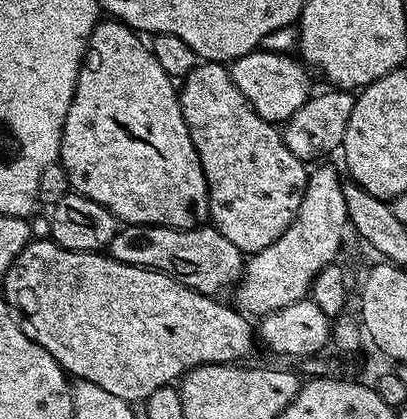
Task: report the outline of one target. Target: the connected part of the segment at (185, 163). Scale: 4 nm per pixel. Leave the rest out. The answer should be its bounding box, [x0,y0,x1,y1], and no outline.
[59,20,209,229]

